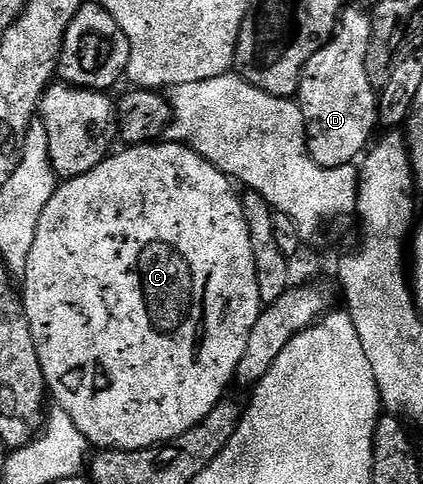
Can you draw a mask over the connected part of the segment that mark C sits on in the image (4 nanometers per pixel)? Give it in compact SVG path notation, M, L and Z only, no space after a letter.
M158 140L143 146L125 146L118 154L113 152L106 156L95 168L91 168L91 172L62 181L58 185L57 191L51 196L47 208L43 208L43 216L39 216L39 228L35 232L35 244L31 244L31 256L27 256L27 268L23 275L25 283L19 286L19 301L23 307L24 316L29 321L29 331L33 337L35 352L39 356L39 364L45 377L48 393L51 395L52 401L53 398L57 401L54 403L59 409L67 412L67 416L71 416L75 428L79 428L79 432L83 432L90 447L107 450L146 450L148 446L162 445L172 438L183 436L183 432L195 428L195 424L202 422L217 407L217 403L226 397L225 389L234 381L236 366L244 352L248 333L255 326L257 318L253 315L253 310L259 305L255 264L251 260L249 252L249 229L245 223L245 212L241 209L241 199L236 193L233 195L233 189L235 189L234 183L220 170L214 168L203 156L196 154L190 146L183 146L180 142Z

